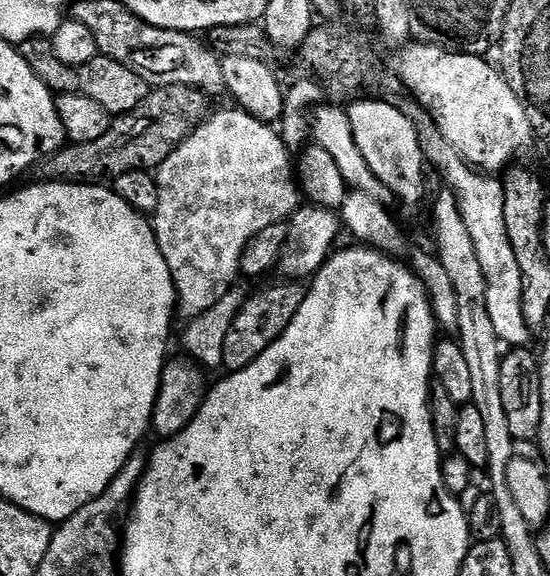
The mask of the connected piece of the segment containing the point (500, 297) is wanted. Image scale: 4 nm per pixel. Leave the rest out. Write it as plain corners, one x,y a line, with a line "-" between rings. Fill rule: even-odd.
412,98
397,99
395,104
397,109
403,111
415,125
420,149
424,153
426,162
441,173
446,183
444,186
457,200
460,214
463,215
467,231
471,234
472,243
475,244
483,277
487,281
487,311
490,312
496,337
504,346
526,348
531,343
529,341
533,333
526,319
523,318
523,275
519,268
519,261
515,258
515,251
512,250
511,239
508,238
507,223
504,222
504,184
466,164
455,147
444,139
433,117

